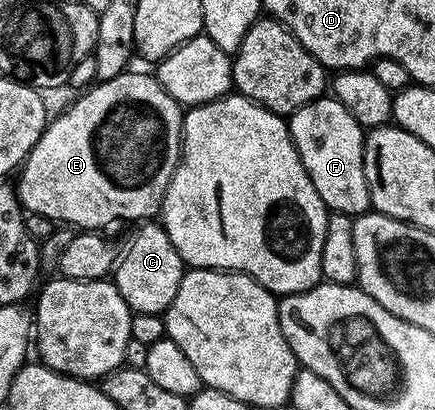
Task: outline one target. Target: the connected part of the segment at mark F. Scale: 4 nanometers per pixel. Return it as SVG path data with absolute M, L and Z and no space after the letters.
M322 97L313 103L300 107L288 116L289 132L293 143L297 146L299 157L303 161L303 169L311 177L311 185L315 185L315 193L325 202L330 212L339 215L356 217L370 210L369 190L363 173L363 135L357 131L324 131L321 127L358 126L355 117L343 109L338 99Z

